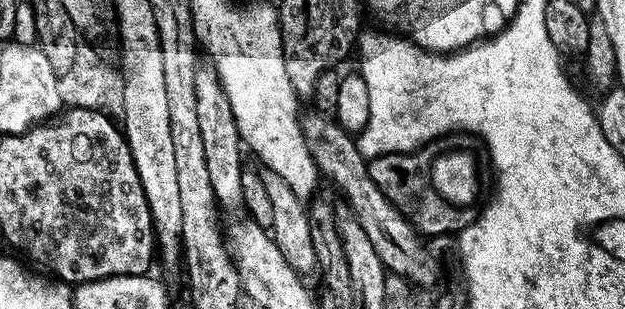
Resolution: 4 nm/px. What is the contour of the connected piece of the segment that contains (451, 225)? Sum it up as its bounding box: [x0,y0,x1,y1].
[368,134,481,237]

